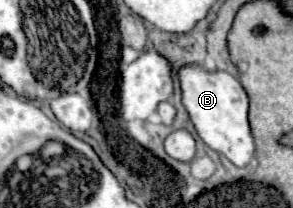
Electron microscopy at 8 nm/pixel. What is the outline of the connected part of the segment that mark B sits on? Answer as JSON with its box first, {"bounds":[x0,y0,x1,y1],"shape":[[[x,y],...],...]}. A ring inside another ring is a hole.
{"bounds":[179,63,255,167],"shape":[[[189,63],[183,65],[179,71],[179,83],[181,83],[181,101],[187,109],[199,137],[217,153],[225,155],[231,163],[237,167],[245,167],[249,159],[255,153],[249,121],[247,121],[247,93],[243,85],[227,71],[205,71],[203,67]]]}

